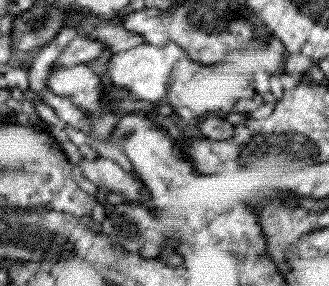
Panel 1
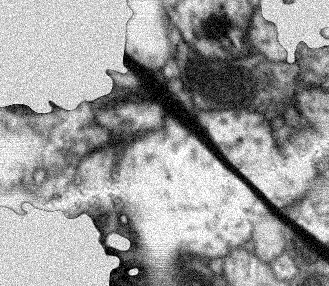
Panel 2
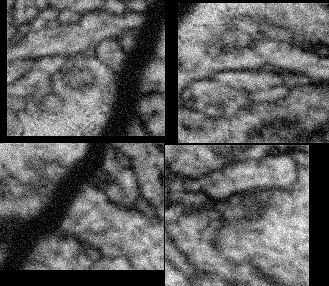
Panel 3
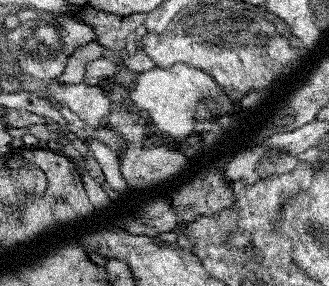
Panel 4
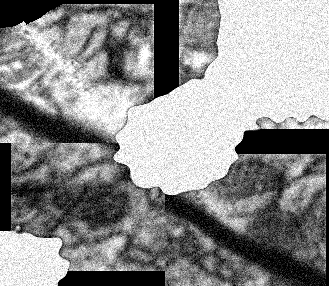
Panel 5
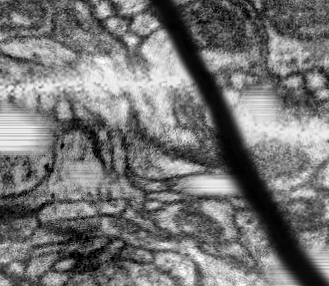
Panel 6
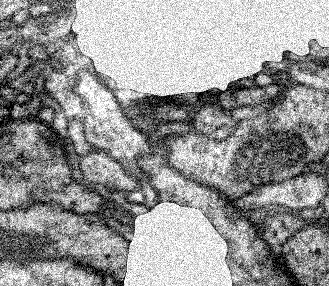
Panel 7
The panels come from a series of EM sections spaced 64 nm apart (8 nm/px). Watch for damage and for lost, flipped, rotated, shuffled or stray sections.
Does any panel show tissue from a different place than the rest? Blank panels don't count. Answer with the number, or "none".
2

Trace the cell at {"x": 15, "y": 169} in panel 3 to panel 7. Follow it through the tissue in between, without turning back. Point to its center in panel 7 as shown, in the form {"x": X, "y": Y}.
{"x": 18, "y": 161}

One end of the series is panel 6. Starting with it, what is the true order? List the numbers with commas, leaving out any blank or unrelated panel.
6, 5, 4, 1, 7, 3

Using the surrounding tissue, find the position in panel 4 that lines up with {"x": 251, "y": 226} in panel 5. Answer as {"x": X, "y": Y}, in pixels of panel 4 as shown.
{"x": 257, "y": 159}

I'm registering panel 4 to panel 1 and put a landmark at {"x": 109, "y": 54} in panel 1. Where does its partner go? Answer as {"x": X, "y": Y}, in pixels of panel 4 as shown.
{"x": 120, "y": 80}

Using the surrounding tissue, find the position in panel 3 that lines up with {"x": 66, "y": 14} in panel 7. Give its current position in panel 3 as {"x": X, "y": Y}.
{"x": 79, "y": 30}

